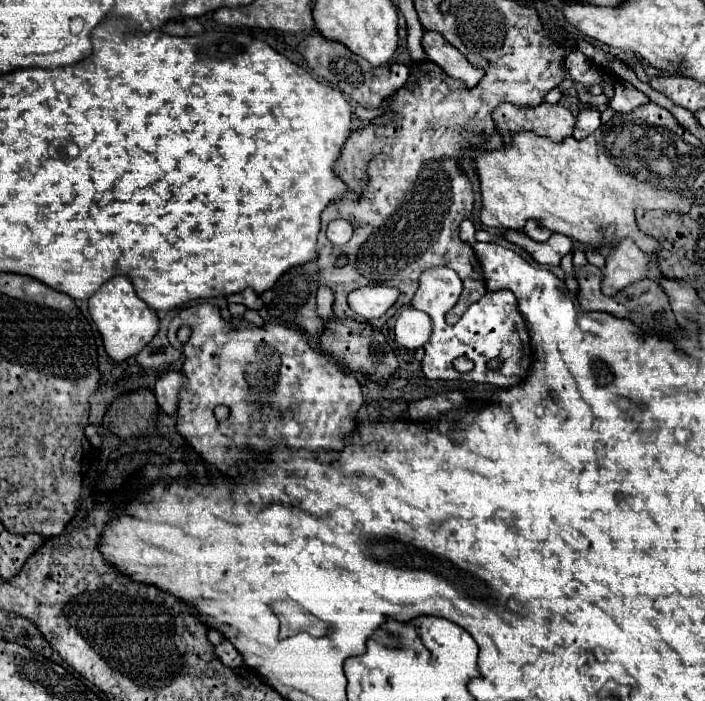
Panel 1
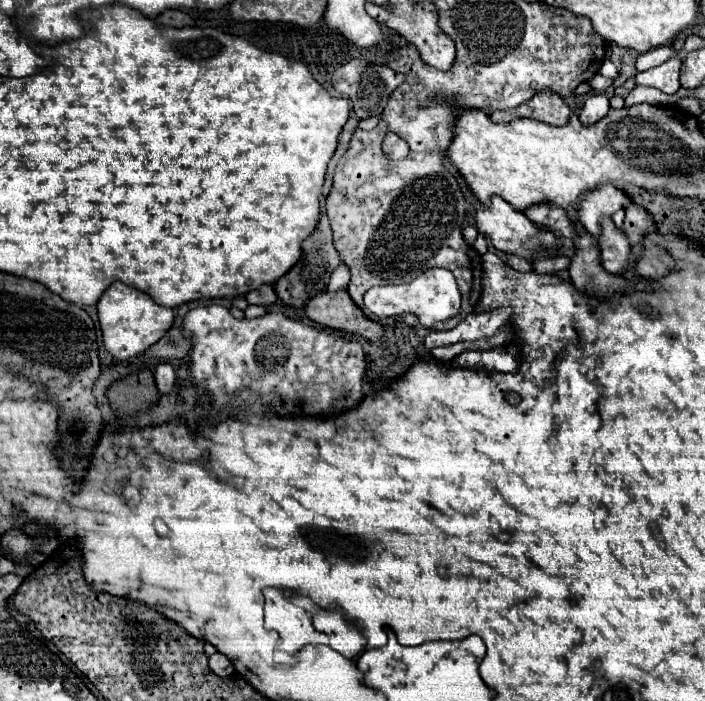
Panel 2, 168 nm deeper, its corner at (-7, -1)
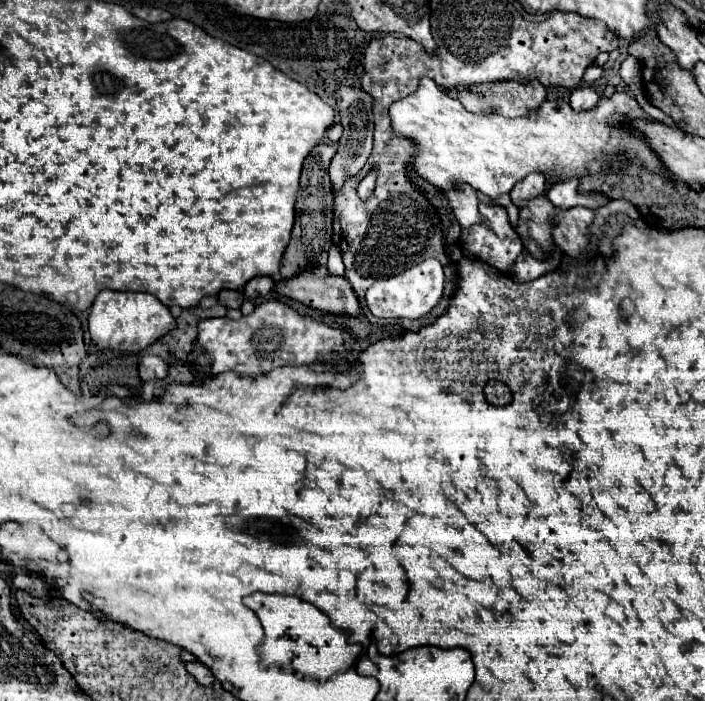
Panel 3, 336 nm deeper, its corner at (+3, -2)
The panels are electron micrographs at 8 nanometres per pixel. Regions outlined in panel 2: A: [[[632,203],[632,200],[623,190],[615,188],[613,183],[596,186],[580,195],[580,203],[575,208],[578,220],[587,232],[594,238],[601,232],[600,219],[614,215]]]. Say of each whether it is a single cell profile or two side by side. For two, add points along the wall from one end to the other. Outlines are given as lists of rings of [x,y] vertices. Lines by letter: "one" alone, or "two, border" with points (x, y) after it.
A: one

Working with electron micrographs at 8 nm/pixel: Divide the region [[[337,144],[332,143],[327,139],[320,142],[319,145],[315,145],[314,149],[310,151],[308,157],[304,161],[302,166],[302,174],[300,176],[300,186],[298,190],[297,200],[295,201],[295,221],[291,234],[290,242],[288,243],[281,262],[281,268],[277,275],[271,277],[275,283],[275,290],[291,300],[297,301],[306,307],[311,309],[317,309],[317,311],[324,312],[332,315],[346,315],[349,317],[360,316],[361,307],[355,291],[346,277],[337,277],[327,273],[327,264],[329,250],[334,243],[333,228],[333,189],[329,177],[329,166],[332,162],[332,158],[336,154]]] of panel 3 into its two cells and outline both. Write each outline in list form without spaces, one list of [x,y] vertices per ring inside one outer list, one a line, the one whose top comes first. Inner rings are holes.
[[[324,139],[319,145],[315,145],[304,161],[295,201],[295,221],[291,239],[284,251],[280,270],[277,275],[271,277],[275,284],[297,276],[304,270],[325,267],[327,264],[335,233],[332,221],[333,189],[328,169],[336,151],[337,144]]]
[[[325,267],[304,270],[303,273],[299,273],[297,276],[275,284],[275,290],[282,296],[326,314],[346,315],[349,317],[360,316],[361,307],[349,281],[346,280],[345,276],[330,275]]]

